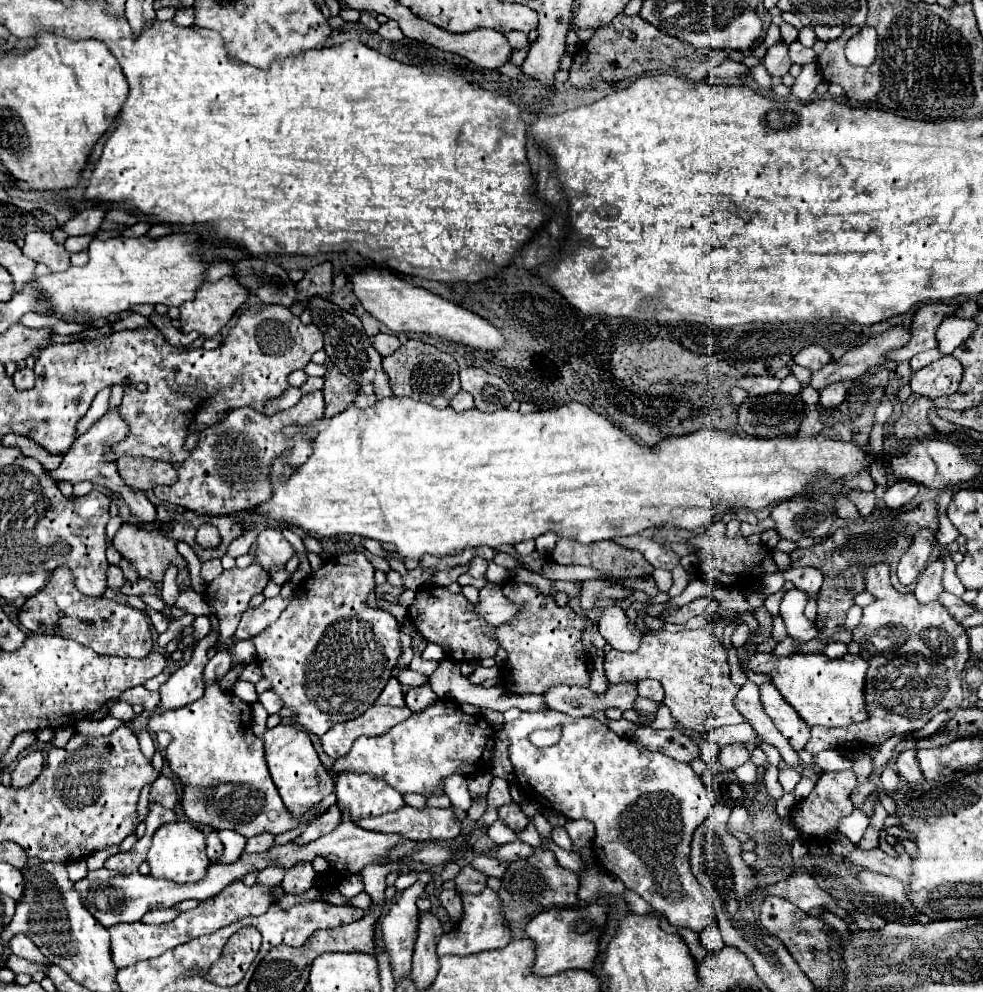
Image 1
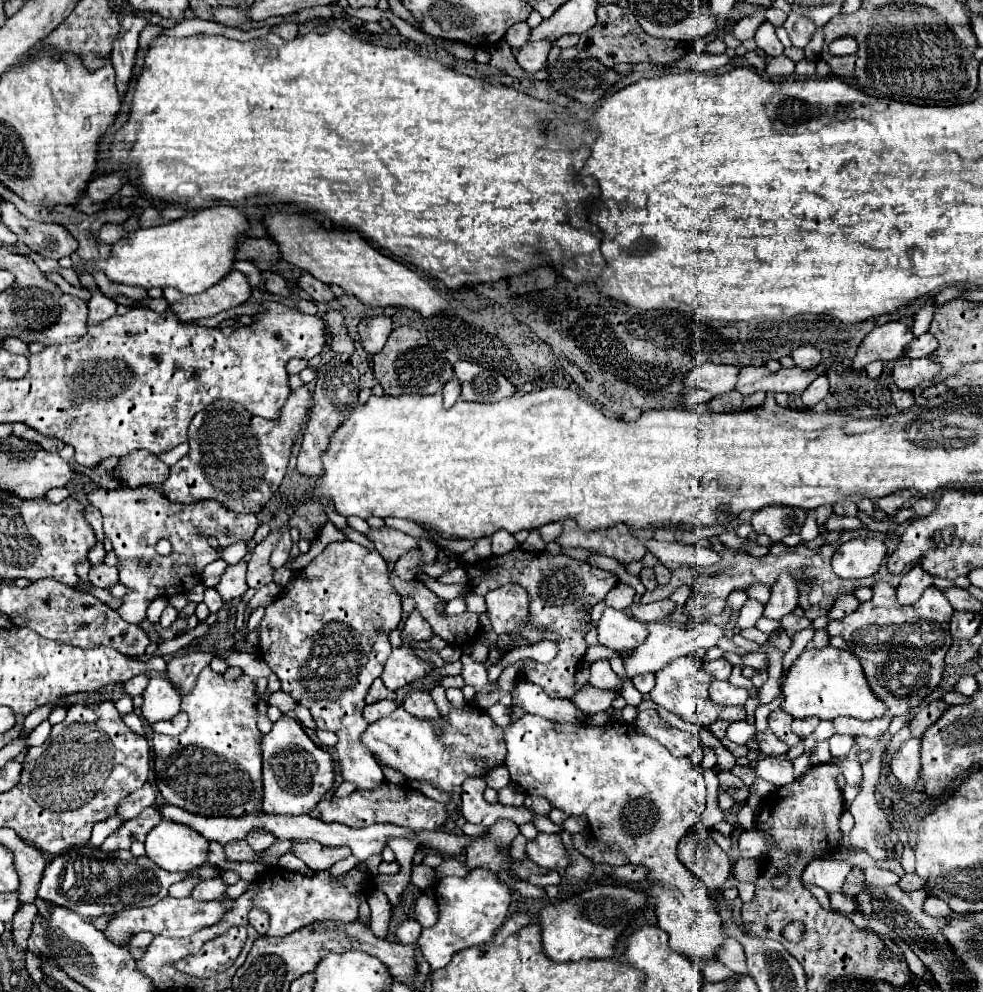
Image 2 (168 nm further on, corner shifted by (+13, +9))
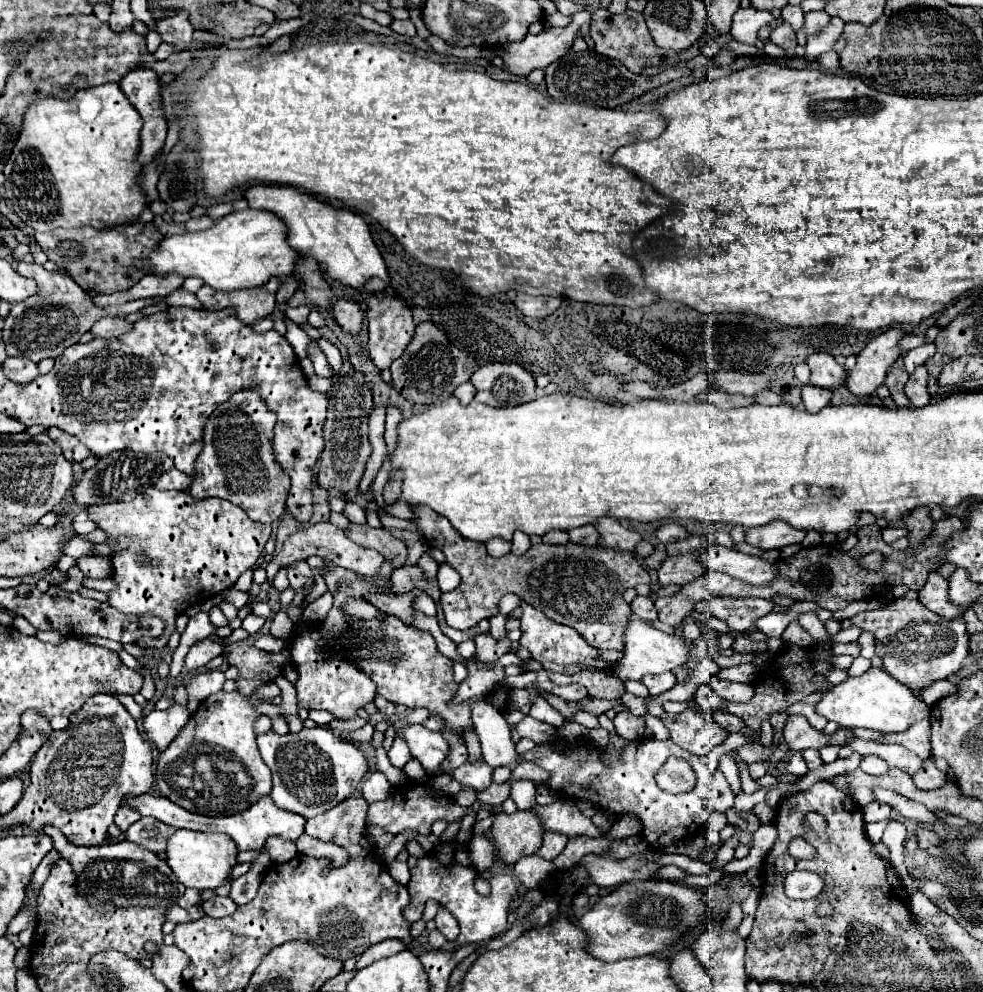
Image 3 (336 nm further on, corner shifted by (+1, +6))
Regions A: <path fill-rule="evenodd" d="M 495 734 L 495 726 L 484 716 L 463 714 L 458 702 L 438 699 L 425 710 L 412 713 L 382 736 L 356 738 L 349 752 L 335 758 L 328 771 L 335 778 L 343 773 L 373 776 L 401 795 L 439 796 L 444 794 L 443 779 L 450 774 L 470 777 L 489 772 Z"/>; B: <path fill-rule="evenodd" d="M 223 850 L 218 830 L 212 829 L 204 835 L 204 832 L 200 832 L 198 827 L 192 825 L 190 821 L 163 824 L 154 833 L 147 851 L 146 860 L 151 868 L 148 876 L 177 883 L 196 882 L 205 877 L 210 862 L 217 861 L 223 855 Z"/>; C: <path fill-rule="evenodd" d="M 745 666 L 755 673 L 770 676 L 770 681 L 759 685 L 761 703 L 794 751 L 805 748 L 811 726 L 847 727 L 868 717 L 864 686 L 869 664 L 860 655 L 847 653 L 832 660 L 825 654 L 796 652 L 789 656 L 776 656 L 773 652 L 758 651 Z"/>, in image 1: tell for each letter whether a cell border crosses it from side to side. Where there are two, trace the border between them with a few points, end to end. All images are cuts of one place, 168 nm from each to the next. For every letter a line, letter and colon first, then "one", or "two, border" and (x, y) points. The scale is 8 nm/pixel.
A: one
B: two, border (205, 835), (205, 853), (211, 861)
C: two, border (769, 681), (779, 692), (783, 700), (809, 727)

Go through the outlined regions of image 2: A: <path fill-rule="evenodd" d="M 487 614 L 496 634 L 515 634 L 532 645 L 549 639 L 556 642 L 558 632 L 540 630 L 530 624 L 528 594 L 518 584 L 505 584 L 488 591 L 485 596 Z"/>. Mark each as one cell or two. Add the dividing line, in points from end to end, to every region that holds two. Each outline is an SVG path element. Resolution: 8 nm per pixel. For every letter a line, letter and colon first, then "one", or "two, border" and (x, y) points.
A: one

